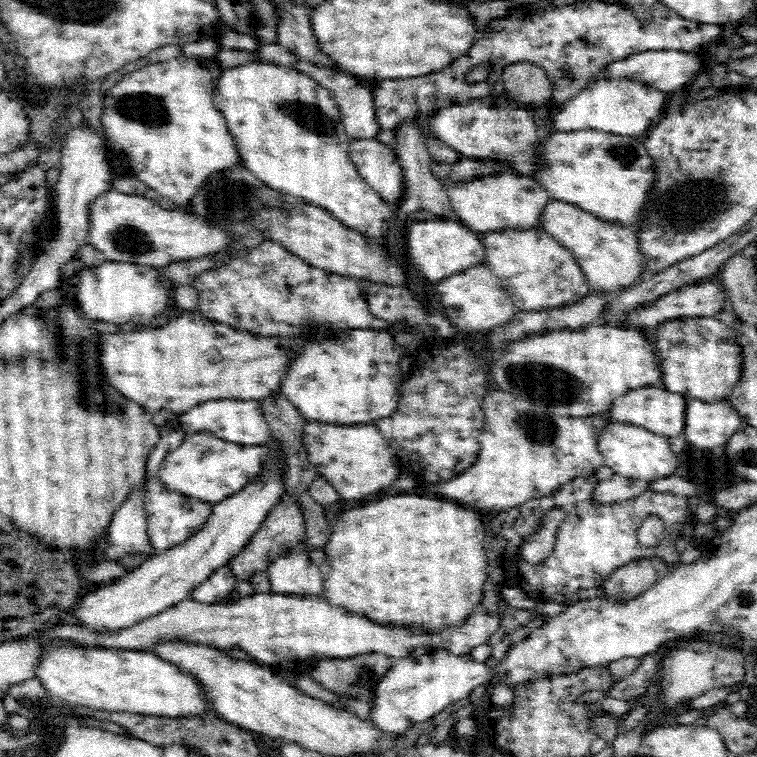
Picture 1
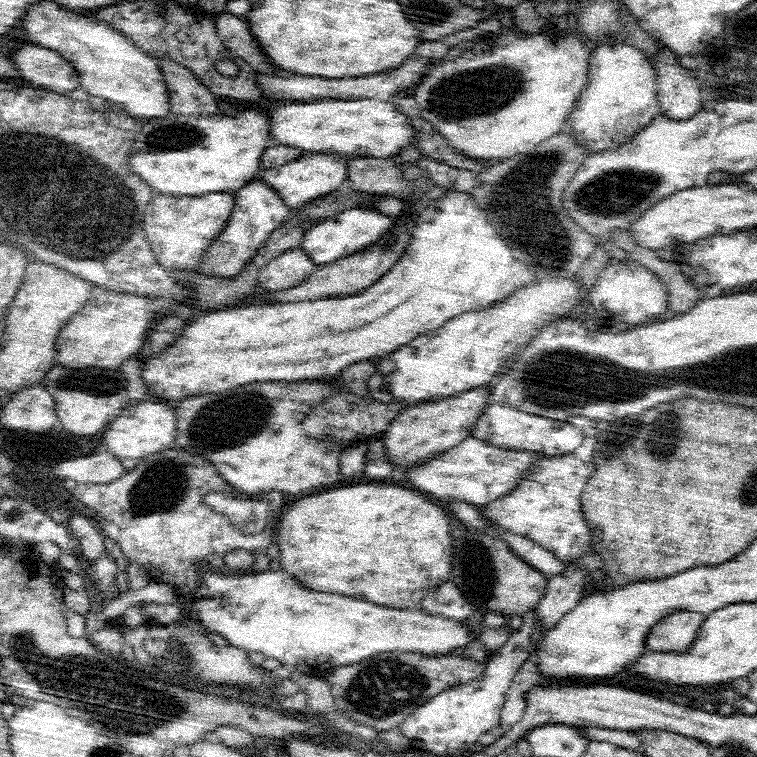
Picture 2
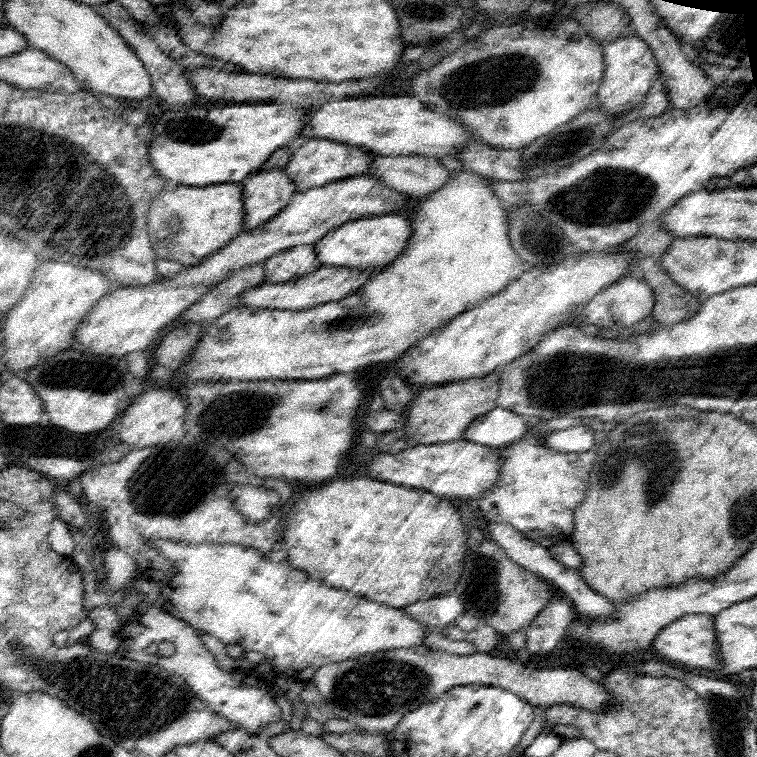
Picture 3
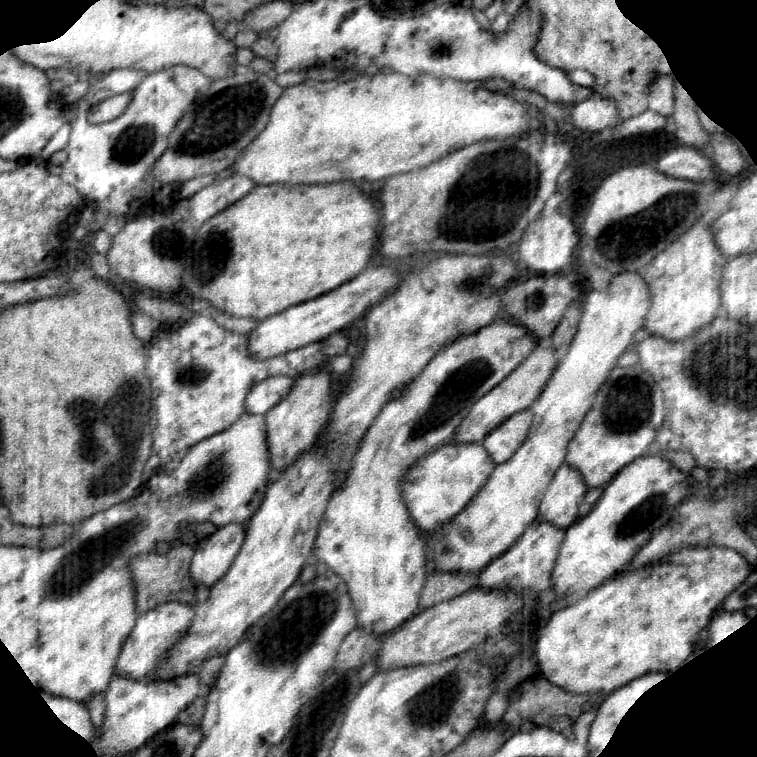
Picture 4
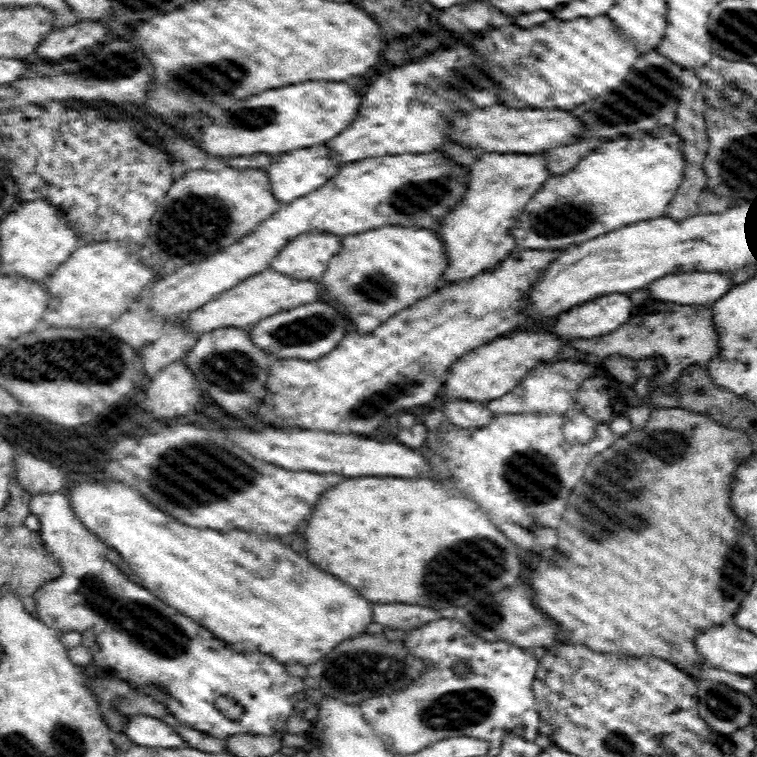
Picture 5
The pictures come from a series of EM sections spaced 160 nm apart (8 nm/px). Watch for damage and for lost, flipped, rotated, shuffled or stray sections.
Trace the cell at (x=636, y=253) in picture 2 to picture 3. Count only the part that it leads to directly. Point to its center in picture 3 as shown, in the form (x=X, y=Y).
(x=671, y=305)

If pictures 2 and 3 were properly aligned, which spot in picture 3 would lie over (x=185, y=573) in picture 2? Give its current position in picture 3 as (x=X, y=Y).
(x=185, y=573)

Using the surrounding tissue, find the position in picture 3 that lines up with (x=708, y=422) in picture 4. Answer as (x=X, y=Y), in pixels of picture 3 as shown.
(x=121, y=169)

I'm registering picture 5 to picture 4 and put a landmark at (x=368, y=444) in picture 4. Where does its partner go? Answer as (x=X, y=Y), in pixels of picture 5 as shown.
(x=422, y=328)

